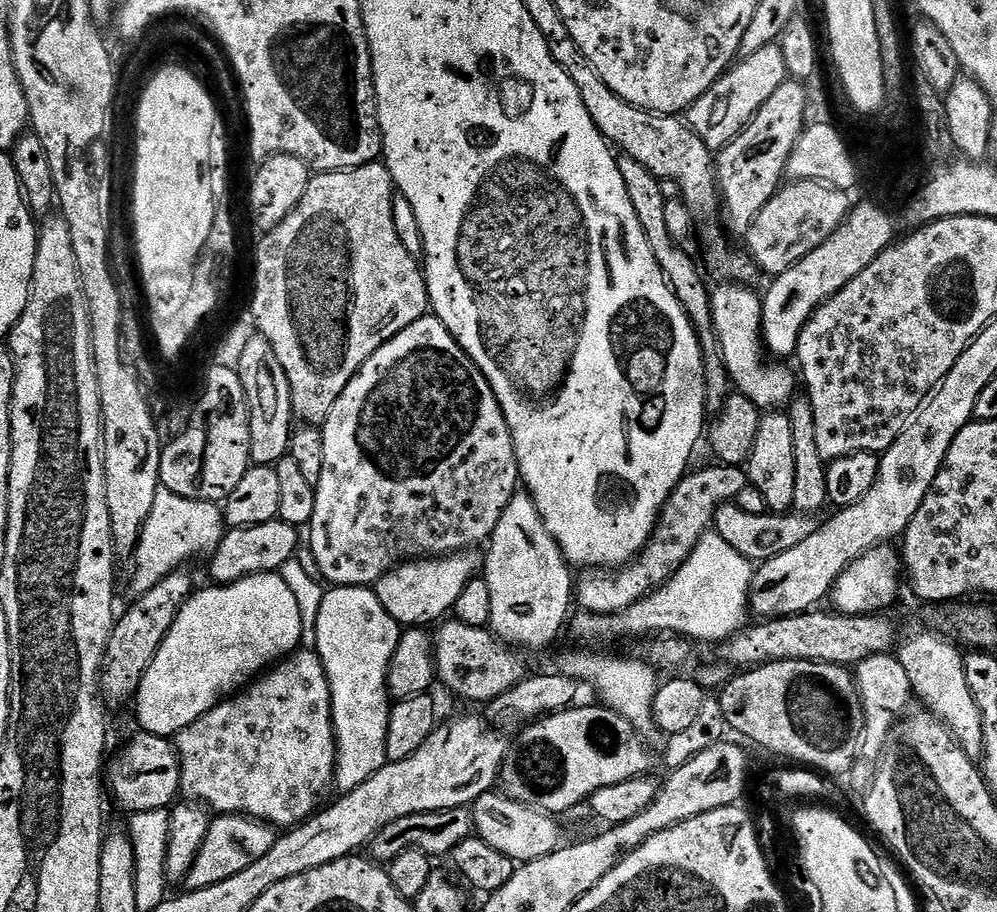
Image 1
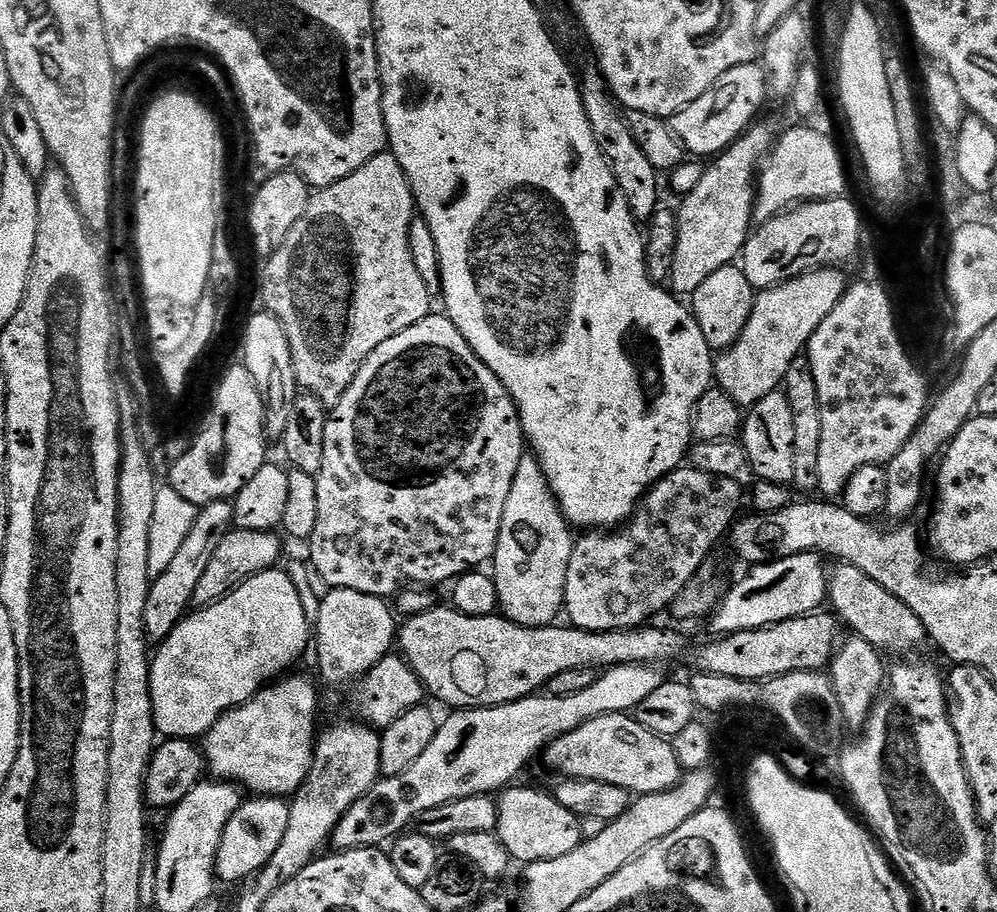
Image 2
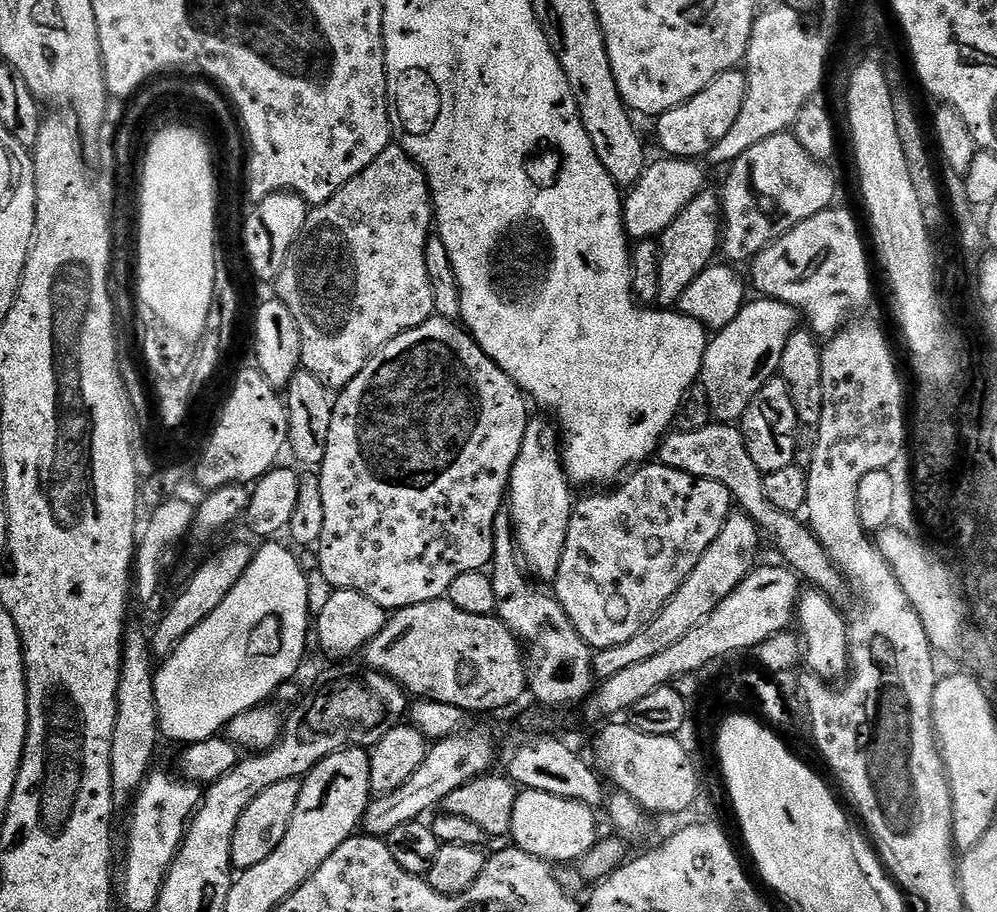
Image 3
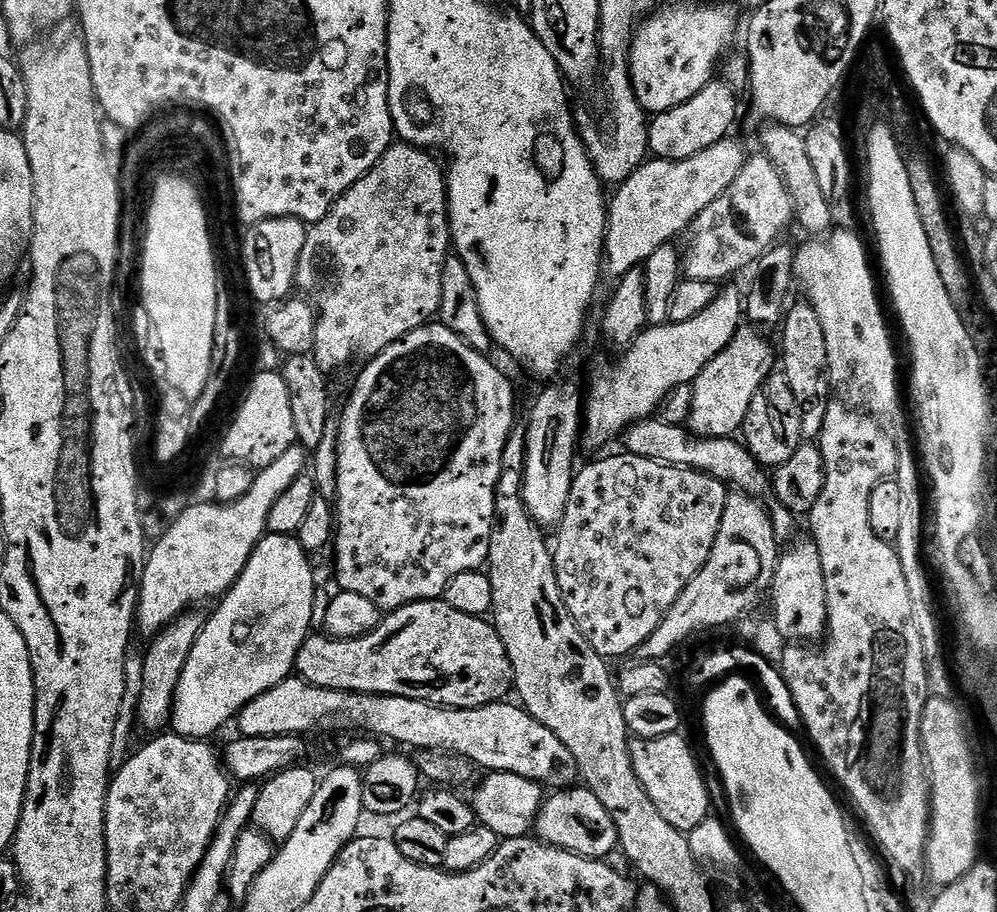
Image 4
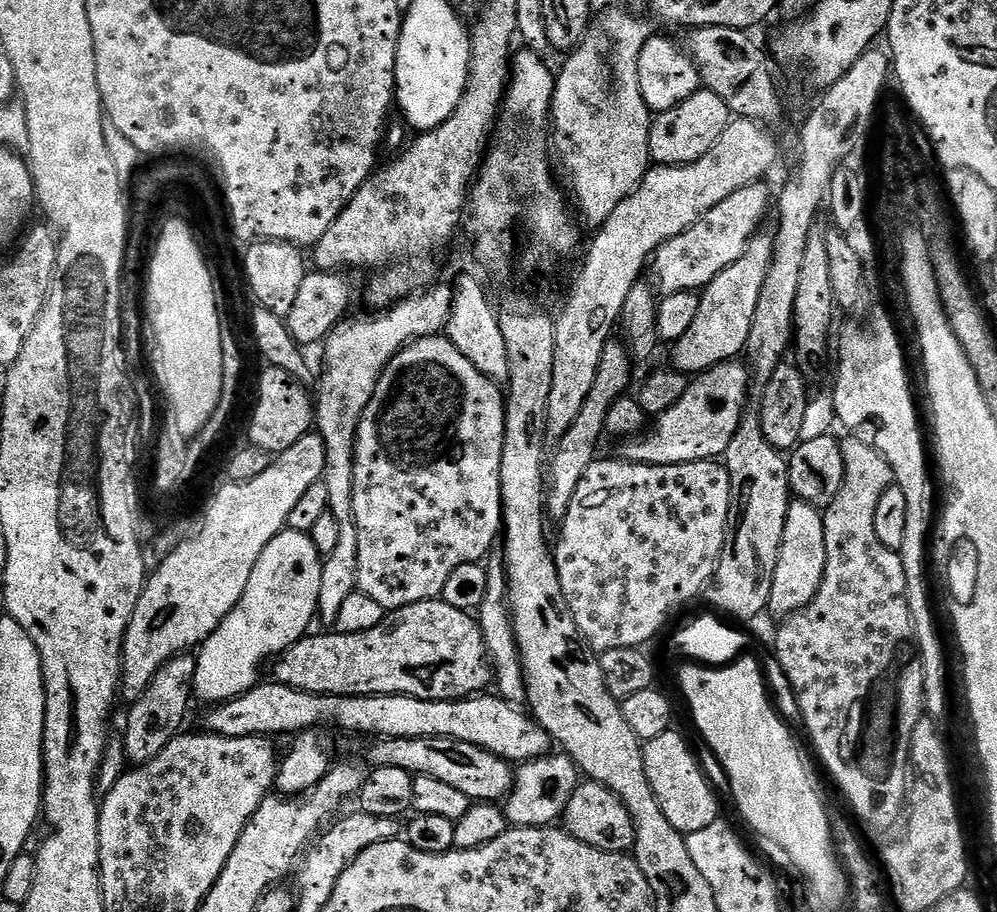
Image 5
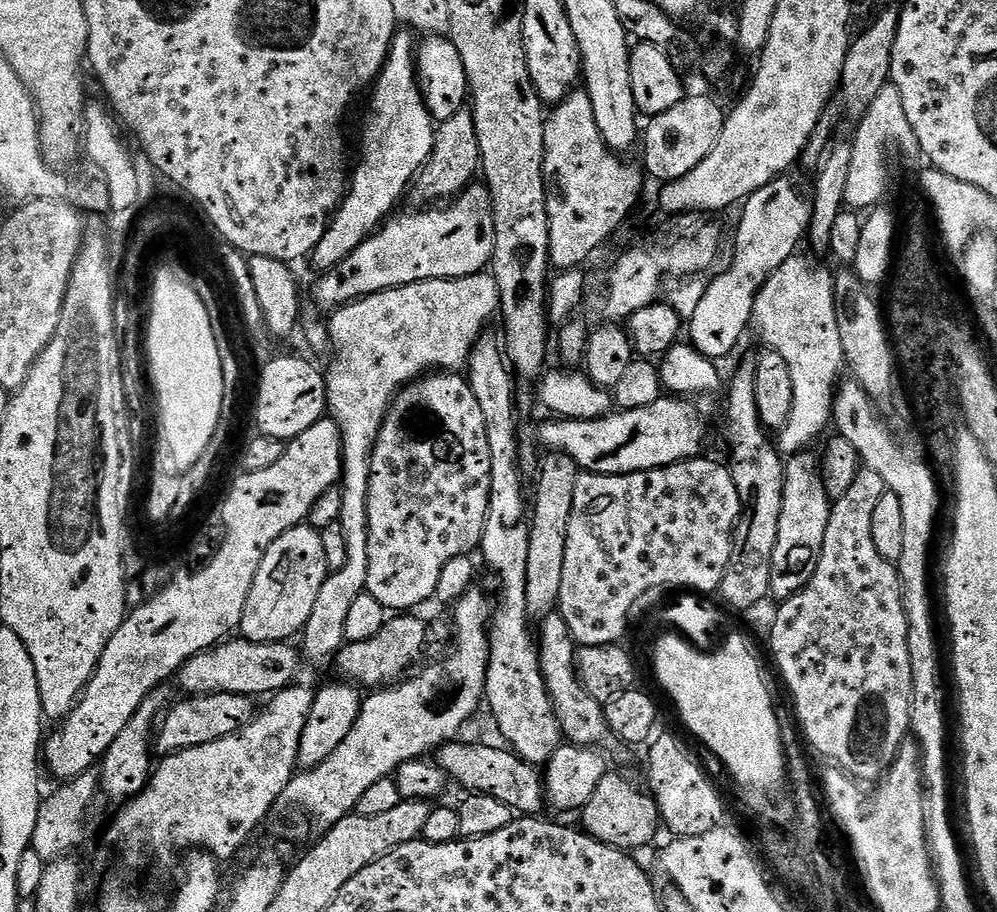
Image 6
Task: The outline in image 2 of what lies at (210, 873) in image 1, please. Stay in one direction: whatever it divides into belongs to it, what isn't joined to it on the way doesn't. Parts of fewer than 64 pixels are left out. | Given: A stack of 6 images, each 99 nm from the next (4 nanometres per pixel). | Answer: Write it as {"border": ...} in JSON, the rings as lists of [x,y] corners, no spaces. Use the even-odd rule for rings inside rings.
{"border":[[[256,796],[248,799],[241,803],[234,818],[226,822],[222,846],[218,846],[216,878],[221,885],[236,884],[239,880],[251,881],[257,872],[268,865],[270,858],[274,858],[274,850],[282,846],[286,826],[290,826],[290,804],[287,799],[279,796]]]}

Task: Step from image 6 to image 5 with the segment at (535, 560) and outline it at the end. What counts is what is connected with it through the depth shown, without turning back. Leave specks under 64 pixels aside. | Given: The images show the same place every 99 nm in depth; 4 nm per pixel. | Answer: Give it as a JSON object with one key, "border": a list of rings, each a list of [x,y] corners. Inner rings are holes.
{"border":[[[619,339],[609,340],[602,350],[602,362],[598,362],[598,374],[594,378],[594,386],[590,386],[590,394],[582,410],[574,418],[570,430],[566,430],[566,434],[555,441],[556,449],[553,452],[551,449],[550,459],[546,464],[546,512],[551,519],[553,516],[553,521],[563,520],[566,510],[570,510],[574,490],[578,490],[578,482],[582,482],[582,474],[586,474],[592,461],[597,459],[596,447],[600,444],[600,435],[603,437],[606,432],[604,422],[608,408],[633,387],[632,367],[634,361],[627,347]]]}

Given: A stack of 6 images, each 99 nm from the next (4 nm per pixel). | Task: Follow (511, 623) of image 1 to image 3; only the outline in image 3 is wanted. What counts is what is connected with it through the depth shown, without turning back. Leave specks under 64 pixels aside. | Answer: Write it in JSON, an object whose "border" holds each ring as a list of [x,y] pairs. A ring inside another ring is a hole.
{"border":[[[529,419],[526,438],[522,438],[522,450],[518,450],[514,470],[508,479],[506,500],[510,508],[512,504],[512,530],[516,538],[516,547],[527,571],[537,581],[552,582],[558,574],[558,562],[562,562],[566,530],[570,530],[574,488],[564,473],[562,441],[557,425],[551,419],[548,420]]]}

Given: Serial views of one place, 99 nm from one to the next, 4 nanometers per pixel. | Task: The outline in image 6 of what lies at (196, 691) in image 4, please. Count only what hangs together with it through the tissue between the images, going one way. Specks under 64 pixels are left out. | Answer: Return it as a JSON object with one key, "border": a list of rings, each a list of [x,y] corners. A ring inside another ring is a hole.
{"border":[[[307,523],[286,530],[286,534],[282,534],[282,538],[278,538],[266,550],[266,554],[258,566],[254,586],[250,588],[248,601],[240,619],[239,635],[245,640],[253,640],[259,644],[278,644],[291,641],[293,639],[291,636],[299,637],[310,618],[310,610],[314,610],[314,602],[318,599],[318,590],[322,590],[329,575],[330,565],[326,558],[323,535]]]}

